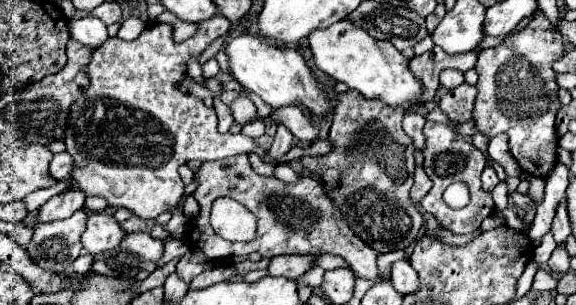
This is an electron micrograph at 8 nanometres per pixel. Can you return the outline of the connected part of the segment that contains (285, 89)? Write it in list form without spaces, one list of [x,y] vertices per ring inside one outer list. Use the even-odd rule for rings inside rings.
[[[242,33],[230,39],[224,51],[228,55],[228,65],[236,81],[244,89],[260,95],[268,105],[272,107],[294,105],[298,101],[304,109],[308,109],[314,115],[326,115],[328,109],[332,107],[328,101],[328,95],[322,91],[322,85],[316,81],[304,57],[296,49],[274,45],[266,37],[260,37],[260,35]]]

